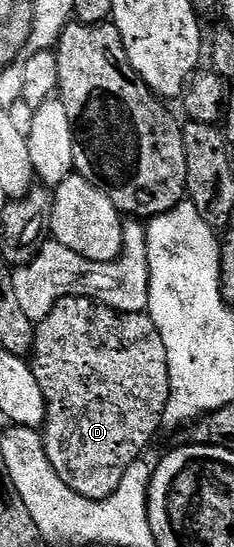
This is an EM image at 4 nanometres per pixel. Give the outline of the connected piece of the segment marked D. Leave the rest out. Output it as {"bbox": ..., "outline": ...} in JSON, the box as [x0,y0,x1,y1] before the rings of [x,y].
{"bbox":[33,297,169,501],"outline":[[[62,297],[45,315],[45,319],[35,326],[35,348],[33,350],[33,368],[35,378],[39,380],[42,394],[46,399],[46,419],[43,424],[43,449],[46,457],[61,481],[85,498],[100,501],[107,498],[120,486],[121,479],[124,478],[125,471],[143,455],[151,439],[158,429],[162,428],[165,407],[168,405],[169,391],[169,367],[167,366],[167,352],[165,343],[153,323],[153,319],[147,313],[122,313],[116,309],[111,309],[107,305],[102,305],[100,301],[94,301],[92,297]]]}

